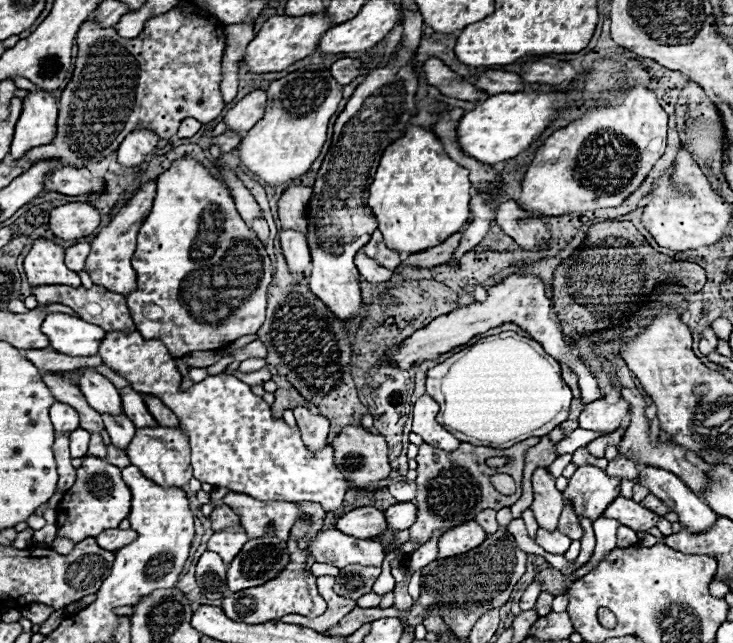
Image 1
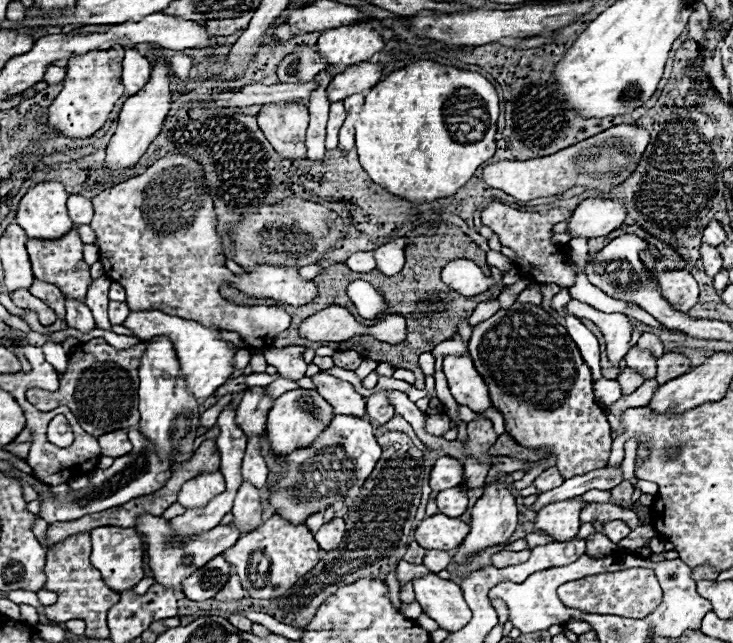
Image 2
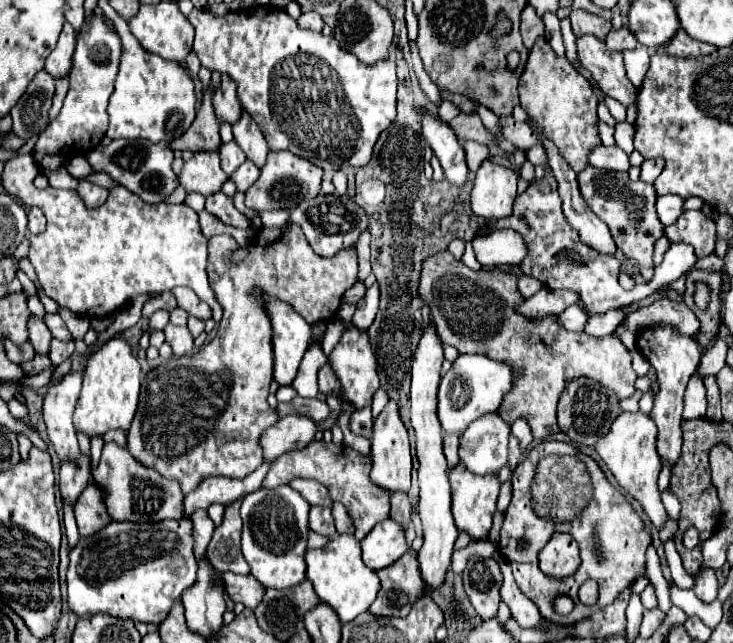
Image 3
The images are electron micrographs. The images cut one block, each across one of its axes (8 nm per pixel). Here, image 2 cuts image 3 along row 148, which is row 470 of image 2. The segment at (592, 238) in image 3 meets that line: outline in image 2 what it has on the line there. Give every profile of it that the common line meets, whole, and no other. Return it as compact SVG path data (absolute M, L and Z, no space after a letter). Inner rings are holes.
M552 466L552 468L544 470L544 472L532 482L532 486L536 486L540 492L546 492L546 490L552 490L552 488L560 486L562 482L564 482L564 478L560 478L560 472Z

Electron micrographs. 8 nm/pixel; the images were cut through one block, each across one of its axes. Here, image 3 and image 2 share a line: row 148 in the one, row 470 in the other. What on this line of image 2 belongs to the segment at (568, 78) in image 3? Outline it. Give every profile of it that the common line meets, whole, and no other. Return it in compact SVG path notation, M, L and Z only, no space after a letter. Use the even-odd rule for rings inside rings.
M514 302L510 310L498 310L494 316L480 322L472 330L468 354L472 356L476 370L482 374L490 390L492 404L504 416L506 432L518 444L528 448L552 448L552 454L558 454L556 468L564 478L580 476L608 464L612 448L610 424L606 420L604 410L594 400L592 370L580 356L580 350L568 336L566 328L560 326L554 316L550 316L540 306Z

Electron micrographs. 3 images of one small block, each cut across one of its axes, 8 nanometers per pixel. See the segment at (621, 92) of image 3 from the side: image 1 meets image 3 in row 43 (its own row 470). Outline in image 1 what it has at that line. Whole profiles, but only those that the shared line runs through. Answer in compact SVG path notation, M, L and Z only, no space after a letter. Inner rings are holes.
M580 466L562 494L570 500L576 516L596 520L604 514L608 502L618 498L620 478L610 478L596 466Z

